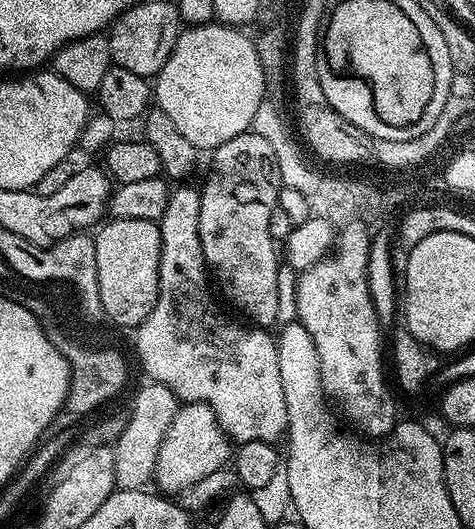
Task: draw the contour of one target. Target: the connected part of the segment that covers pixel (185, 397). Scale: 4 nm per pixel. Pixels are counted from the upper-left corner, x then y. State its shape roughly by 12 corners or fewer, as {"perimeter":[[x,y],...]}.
{"perimeter":[[172,188],[150,380],[232,442],[287,432],[277,341],[211,294],[200,190]]}

